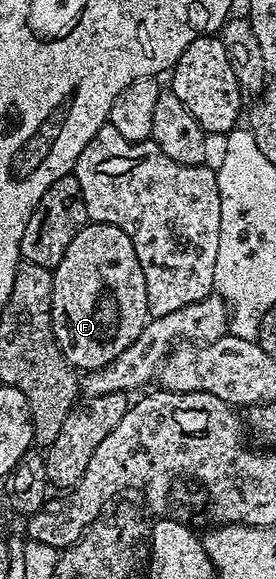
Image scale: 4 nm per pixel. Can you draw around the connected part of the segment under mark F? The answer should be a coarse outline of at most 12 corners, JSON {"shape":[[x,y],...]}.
{"shape":[[88,222],[53,268],[51,324],[83,373],[149,322],[117,225]]}

